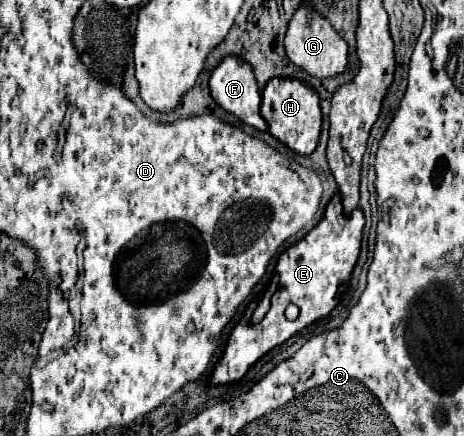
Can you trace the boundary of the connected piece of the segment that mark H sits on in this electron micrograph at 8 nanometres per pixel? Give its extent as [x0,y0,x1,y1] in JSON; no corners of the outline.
[262,79,322,155]

